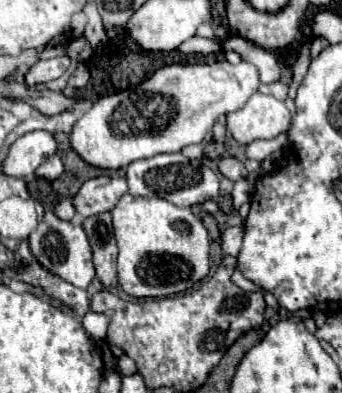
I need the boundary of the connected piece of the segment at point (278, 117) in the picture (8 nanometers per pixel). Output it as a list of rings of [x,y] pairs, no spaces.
[[[255,92],[241,110],[227,114],[227,130],[239,144],[271,140],[285,132],[289,124],[291,114],[285,102],[261,92]]]

